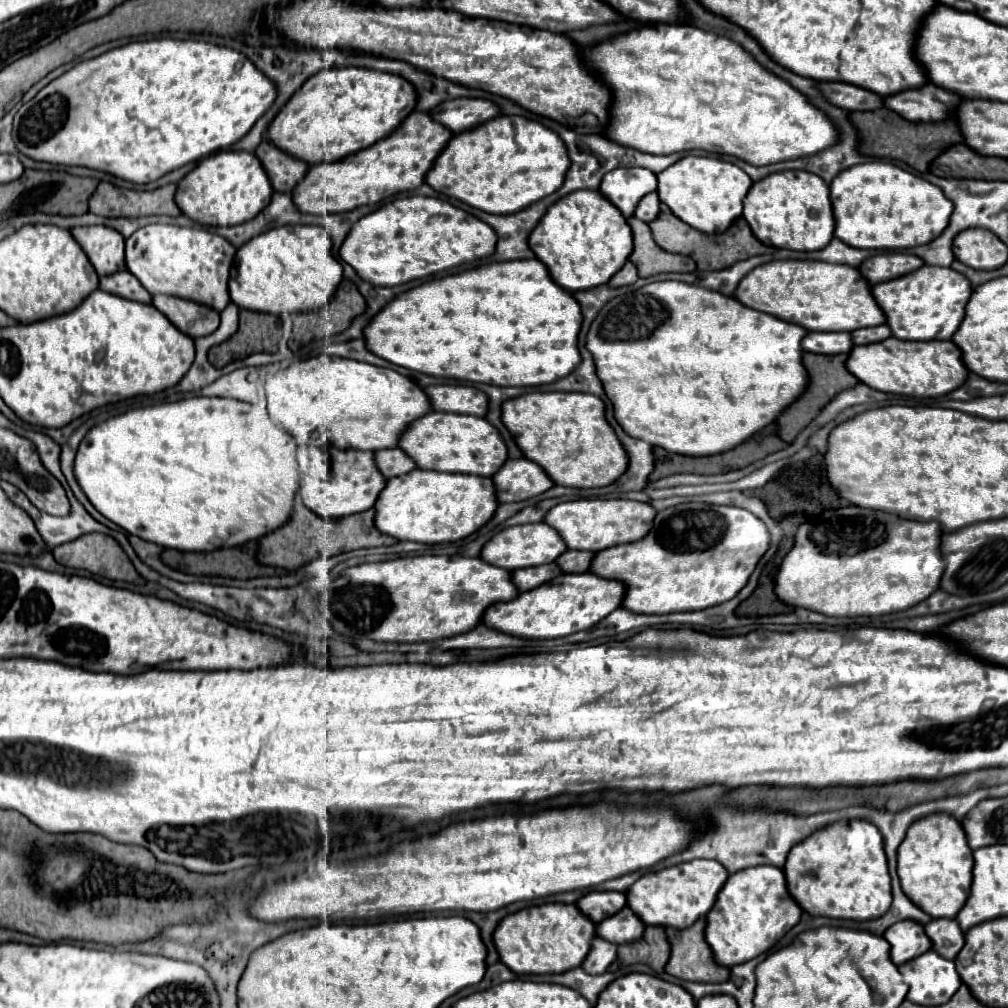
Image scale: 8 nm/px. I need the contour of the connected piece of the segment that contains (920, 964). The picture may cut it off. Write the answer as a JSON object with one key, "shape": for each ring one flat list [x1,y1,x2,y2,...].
{"shape":[[934,950,898,966,898,970,908,984,906,998,922,1006,946,1004,962,984,954,962,940,958]]}

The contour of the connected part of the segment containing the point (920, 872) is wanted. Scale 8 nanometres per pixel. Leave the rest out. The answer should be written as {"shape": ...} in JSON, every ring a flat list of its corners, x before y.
{"shape":[[944,812,916,820,898,848,898,876,906,896,932,918,956,918,970,896,974,856,962,824]]}

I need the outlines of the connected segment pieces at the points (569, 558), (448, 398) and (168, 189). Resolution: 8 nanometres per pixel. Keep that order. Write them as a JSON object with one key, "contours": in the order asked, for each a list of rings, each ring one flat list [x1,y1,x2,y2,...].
{"contours":[[[566,550,562,558,558,558,558,566,564,572,588,572,588,564,592,560,592,552,578,552,578,550]],[[438,384,424,388,432,410,436,412,454,412,454,414,472,414,486,416,488,398,474,386,466,384]],[[100,182,90,198,90,212,100,216,178,216,180,208,174,202,176,184,166,184,156,190,126,190,110,182]]]}

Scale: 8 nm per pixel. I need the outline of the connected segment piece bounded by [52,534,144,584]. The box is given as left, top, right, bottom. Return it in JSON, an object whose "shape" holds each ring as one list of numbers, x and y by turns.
{"shape":[[84,534,72,542,60,544,52,548,52,554,58,564,66,568,76,568,76,570,88,570,92,574,110,578,110,580,122,580,122,582,132,582,132,584,144,584,144,578,134,570,132,562,124,554,124,550,118,546,118,542,112,536,106,534]]}

